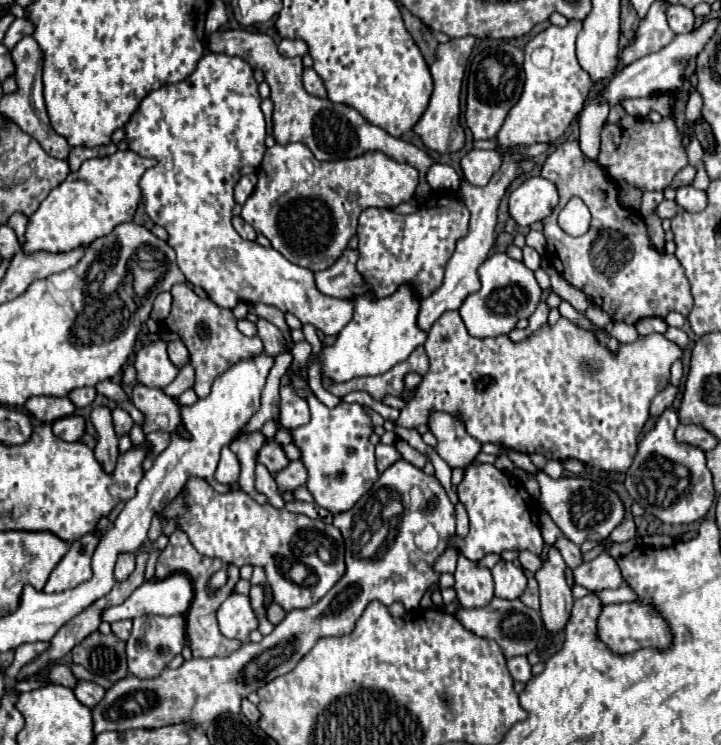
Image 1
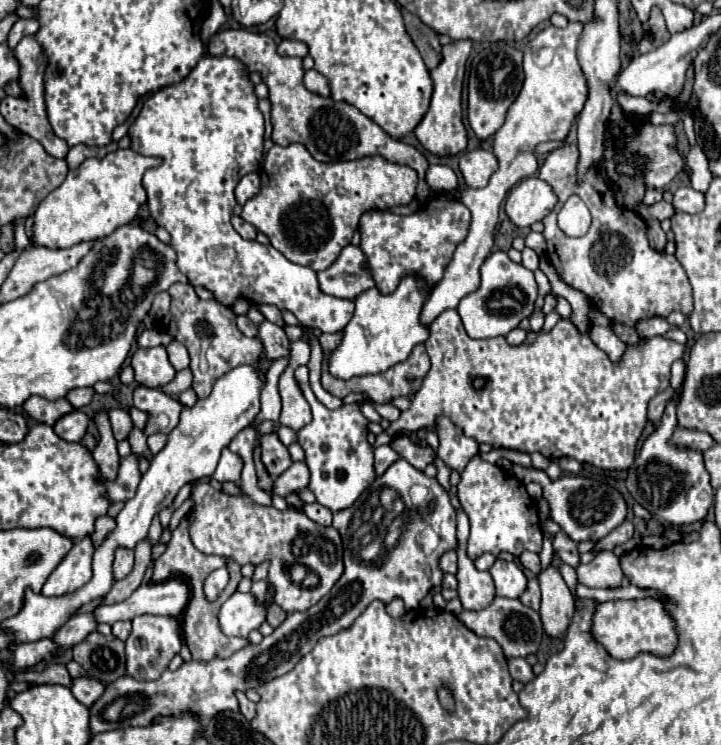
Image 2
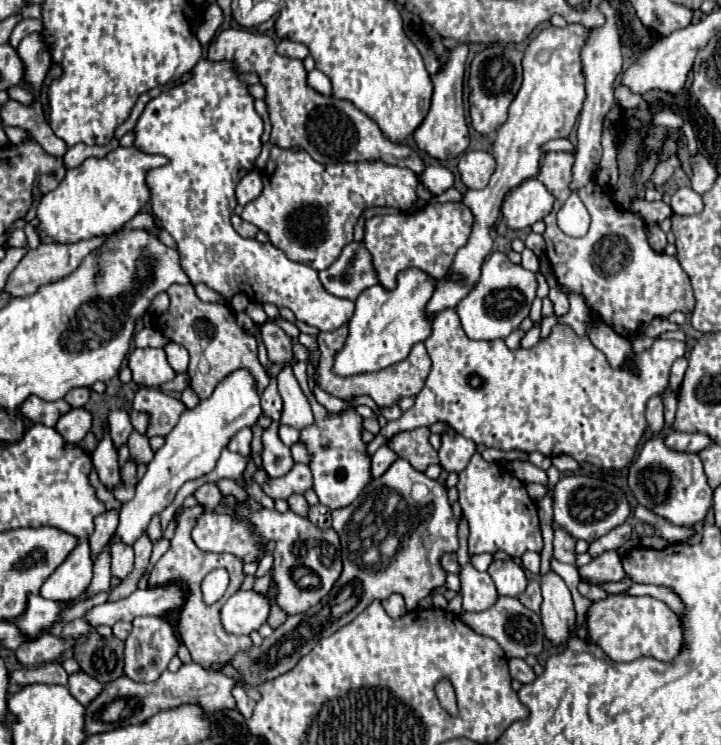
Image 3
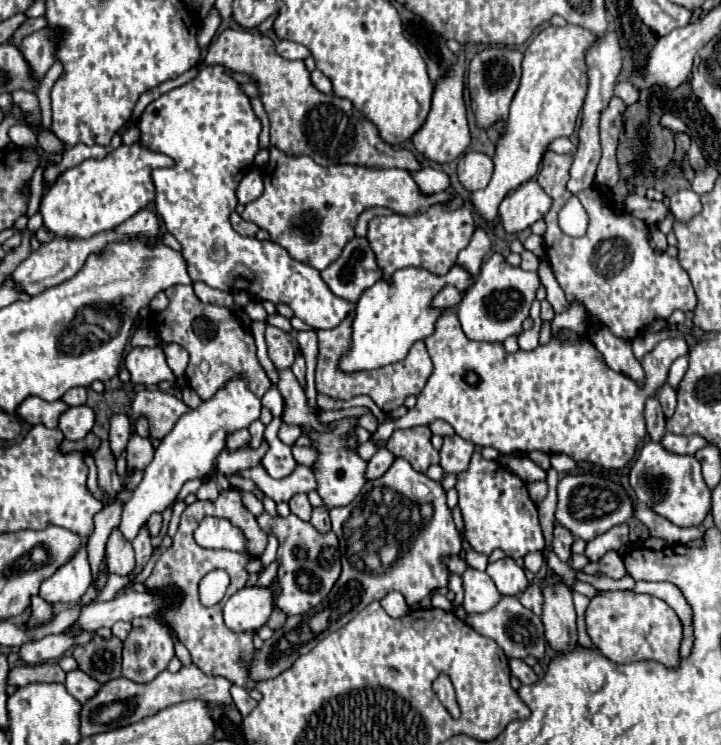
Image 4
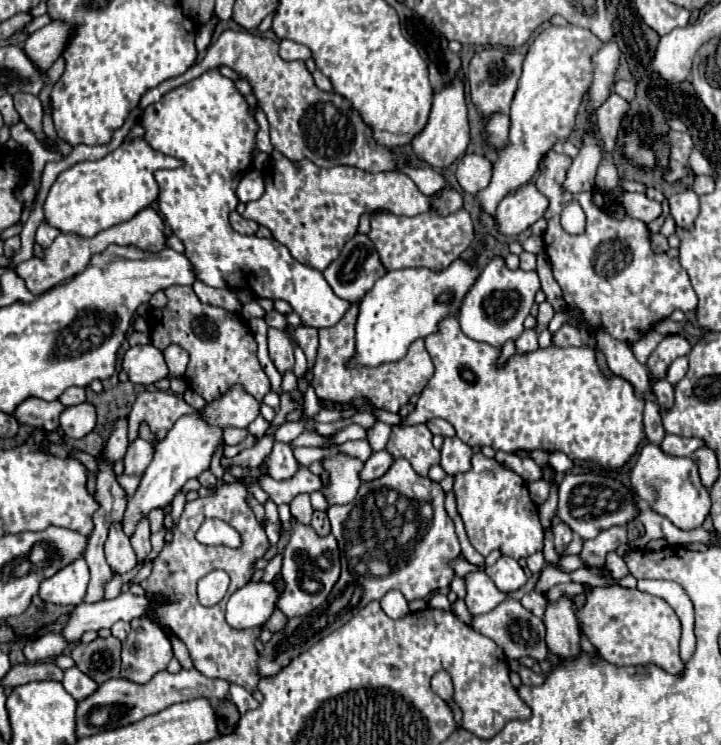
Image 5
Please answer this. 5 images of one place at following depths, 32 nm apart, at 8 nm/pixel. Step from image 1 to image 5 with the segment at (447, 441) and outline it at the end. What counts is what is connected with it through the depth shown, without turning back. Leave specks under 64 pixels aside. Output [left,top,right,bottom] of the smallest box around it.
[440,438,472,476]

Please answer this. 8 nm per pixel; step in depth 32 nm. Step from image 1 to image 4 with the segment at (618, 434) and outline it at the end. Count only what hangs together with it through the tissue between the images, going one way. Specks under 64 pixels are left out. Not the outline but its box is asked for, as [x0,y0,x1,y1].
[372,310,688,468]

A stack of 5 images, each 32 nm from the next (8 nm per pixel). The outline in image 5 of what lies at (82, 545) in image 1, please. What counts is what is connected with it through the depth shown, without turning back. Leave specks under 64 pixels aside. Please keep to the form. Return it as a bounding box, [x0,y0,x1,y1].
[40,558,88,606]

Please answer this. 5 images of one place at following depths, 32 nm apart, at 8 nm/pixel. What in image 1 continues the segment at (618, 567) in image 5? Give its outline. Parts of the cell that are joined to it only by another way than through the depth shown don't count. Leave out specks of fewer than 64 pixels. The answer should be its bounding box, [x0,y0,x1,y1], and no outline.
[574,552,622,590]

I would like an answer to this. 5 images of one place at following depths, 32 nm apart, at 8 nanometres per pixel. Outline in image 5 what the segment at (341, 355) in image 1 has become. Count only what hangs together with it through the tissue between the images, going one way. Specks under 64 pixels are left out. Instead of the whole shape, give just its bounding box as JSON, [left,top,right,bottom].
[350,258,478,368]

